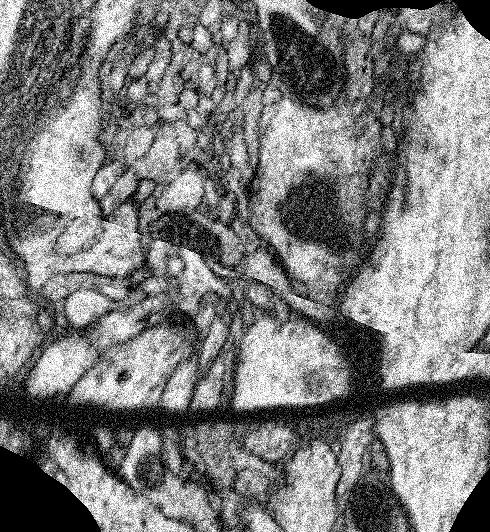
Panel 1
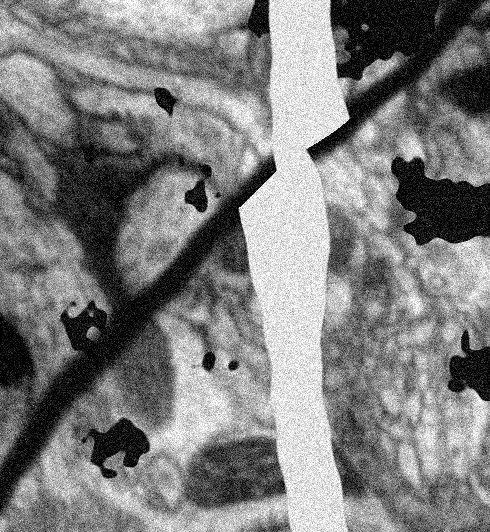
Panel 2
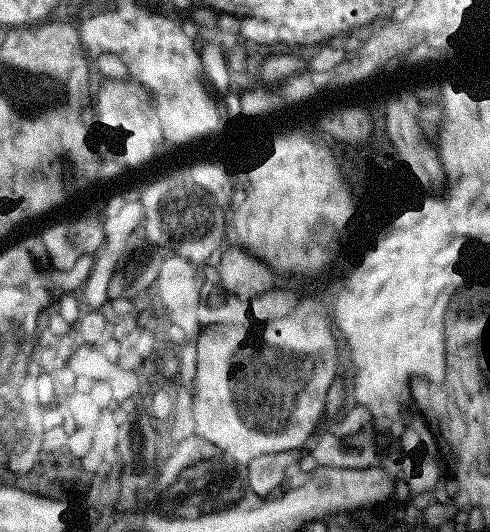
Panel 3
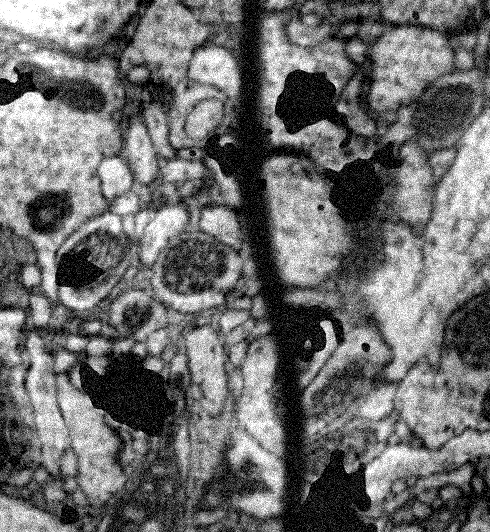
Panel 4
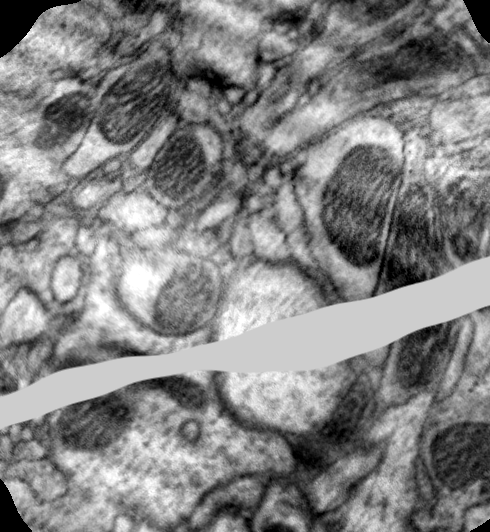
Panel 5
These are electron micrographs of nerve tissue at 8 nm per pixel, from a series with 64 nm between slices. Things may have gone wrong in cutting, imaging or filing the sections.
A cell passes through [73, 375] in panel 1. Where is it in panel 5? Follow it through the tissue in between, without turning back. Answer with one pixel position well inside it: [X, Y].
[92, 192]

